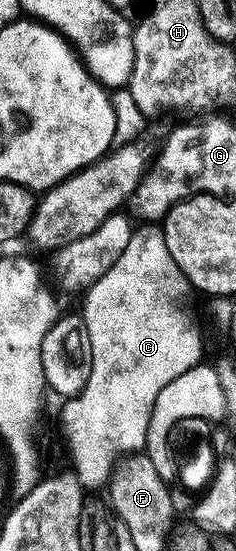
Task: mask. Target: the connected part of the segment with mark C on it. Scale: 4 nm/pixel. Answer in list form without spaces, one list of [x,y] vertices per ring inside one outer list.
[[[133,233],[130,244],[126,246],[126,252],[117,260],[113,269],[107,270],[103,276],[98,279],[87,291],[84,302],[84,310],[82,309],[82,317],[86,332],[90,332],[90,346],[92,348],[92,371],[90,372],[90,380],[84,385],[84,390],[78,396],[72,396],[67,399],[68,402],[64,406],[64,411],[60,414],[60,422],[64,425],[64,438],[68,441],[68,450],[72,453],[72,458],[76,461],[74,473],[80,479],[81,486],[91,488],[91,486],[103,487],[105,483],[111,479],[112,471],[118,461],[118,456],[127,456],[133,452],[144,450],[147,442],[147,425],[150,424],[151,410],[154,408],[154,402],[158,398],[159,392],[166,384],[170,384],[175,377],[182,375],[188,369],[201,365],[200,358],[200,330],[196,327],[196,322],[192,319],[192,314],[188,311],[188,294],[190,295],[190,287],[188,281],[184,279],[184,273],[178,268],[178,264],[174,262],[174,256],[170,254],[170,248],[167,247],[166,240],[161,233],[156,234],[140,234]]]

